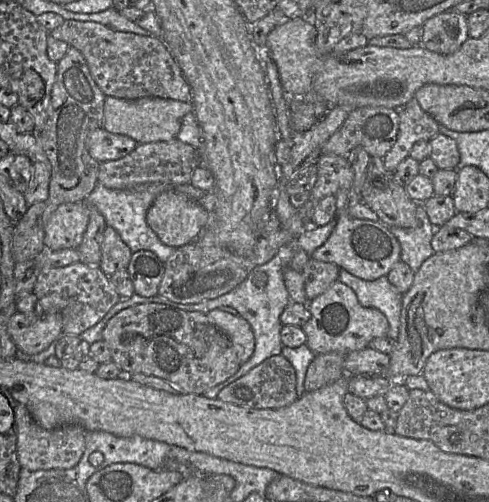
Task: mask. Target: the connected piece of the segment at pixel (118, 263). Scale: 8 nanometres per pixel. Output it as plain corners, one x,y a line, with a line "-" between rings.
106,226
101,244
99,269
106,276
110,276
116,271
124,271
129,264
131,255
132,251
122,241
118,233
113,228

